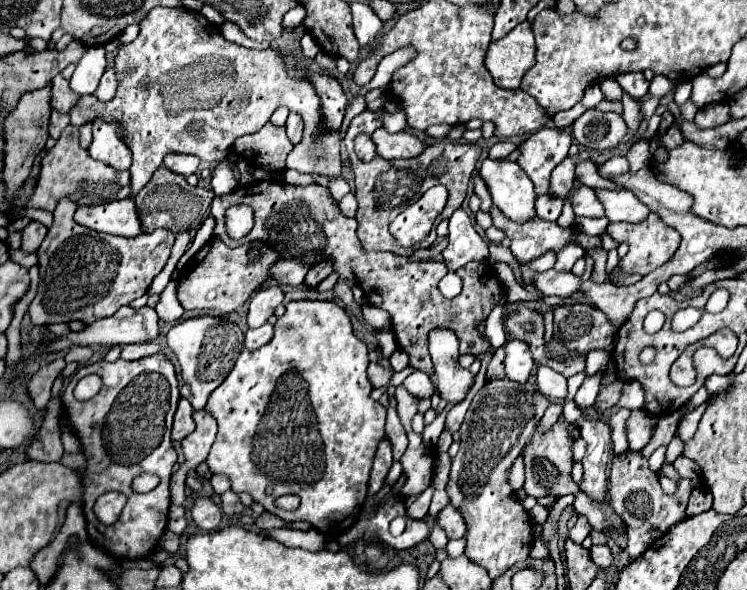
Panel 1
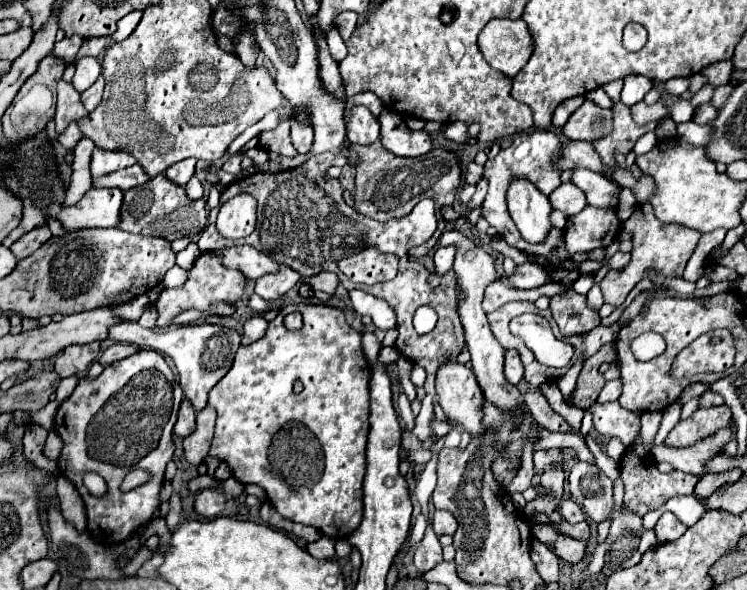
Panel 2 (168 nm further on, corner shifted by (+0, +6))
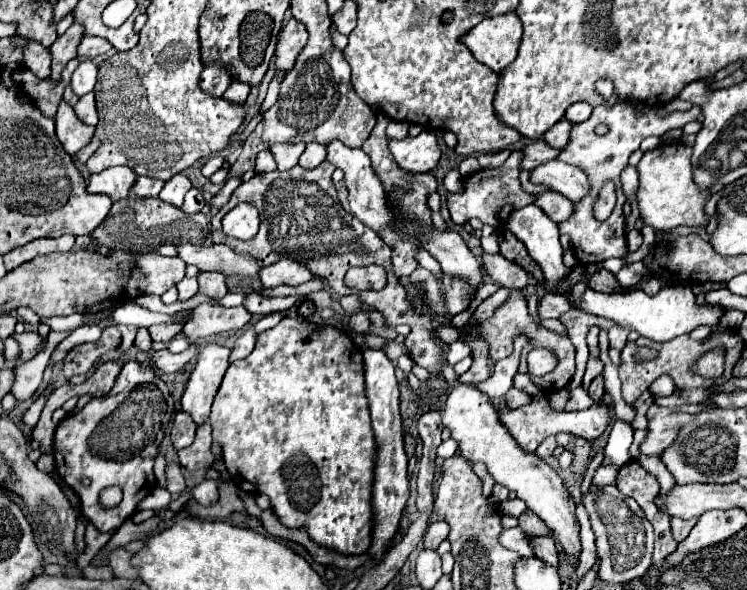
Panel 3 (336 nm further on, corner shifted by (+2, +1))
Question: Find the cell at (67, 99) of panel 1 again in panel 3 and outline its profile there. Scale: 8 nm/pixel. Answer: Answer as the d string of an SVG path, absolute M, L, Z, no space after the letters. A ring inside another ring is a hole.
M65 100L59 104L57 116L55 116L55 132L63 148L73 156L81 146L89 144L93 138L93 126L85 126L77 114L73 112L73 106L69 106Z

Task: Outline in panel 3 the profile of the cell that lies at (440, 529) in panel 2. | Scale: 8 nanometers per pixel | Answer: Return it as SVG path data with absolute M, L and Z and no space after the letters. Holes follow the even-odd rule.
M445 520L441 522L435 522L427 528L425 536L423 536L423 542L425 542L425 548L431 548L431 550L437 550L437 546L447 538L449 534L449 524Z

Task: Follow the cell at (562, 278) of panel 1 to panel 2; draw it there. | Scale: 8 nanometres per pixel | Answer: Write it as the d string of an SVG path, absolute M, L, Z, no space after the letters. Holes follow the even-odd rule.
M523 263L515 267L515 273L509 275L509 281L515 289L533 289L549 281L547 269L539 269L535 263Z

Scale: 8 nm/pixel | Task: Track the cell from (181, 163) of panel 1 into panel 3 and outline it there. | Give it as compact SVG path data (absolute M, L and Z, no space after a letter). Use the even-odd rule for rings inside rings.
M175 174L171 180L165 182L163 190L159 192L159 198L165 200L165 202L169 202L169 204L173 204L173 206L177 206L177 208L181 208L183 198L185 198L185 194L187 194L189 188L191 188L189 178L185 174Z

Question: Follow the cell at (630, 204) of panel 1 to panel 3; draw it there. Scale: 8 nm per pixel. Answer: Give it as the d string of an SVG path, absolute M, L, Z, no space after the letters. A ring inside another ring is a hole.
M561 160L545 162L531 172L531 180L537 184L547 184L551 190L579 202L589 192L589 178L577 166L565 164Z

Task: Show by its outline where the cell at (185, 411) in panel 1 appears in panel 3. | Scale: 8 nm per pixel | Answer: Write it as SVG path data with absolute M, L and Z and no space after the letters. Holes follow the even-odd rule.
M179 410L175 414L175 420L173 420L173 428L171 428L171 442L177 450L189 446L195 438L195 430L197 430L197 424L193 422L193 418L189 414L185 414L183 410Z

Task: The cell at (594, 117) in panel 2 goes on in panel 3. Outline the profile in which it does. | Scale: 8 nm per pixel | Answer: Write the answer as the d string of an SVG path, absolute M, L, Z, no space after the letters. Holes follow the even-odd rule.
M565 118L561 120L561 122L557 122L547 134L545 134L545 142L547 144L553 144L555 148L565 148L567 146L567 142L569 142L569 134L571 134L571 126L569 126L569 122L565 122Z

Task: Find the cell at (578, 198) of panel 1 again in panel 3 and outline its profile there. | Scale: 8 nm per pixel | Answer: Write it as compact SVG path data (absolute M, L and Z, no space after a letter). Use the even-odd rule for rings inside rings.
M545 192L539 194L535 204L553 220L553 222L563 222L565 218L569 218L573 214L573 202L569 202L569 198L557 194L557 192Z

